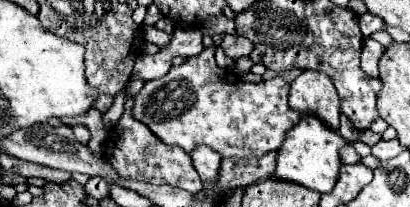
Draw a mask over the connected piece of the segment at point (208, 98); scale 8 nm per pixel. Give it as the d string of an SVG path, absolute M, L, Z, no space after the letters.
M213 44L211 48L205 48L197 56L187 58L183 66L171 68L163 78L145 82L141 92L135 96L135 108L133 108L135 120L143 122L165 144L179 146L185 152L191 152L199 144L213 148L221 156L237 156L237 158L265 156L269 152L275 152L281 146L285 134L301 118L299 112L291 110L287 104L289 84L281 76L261 80L259 84L249 84L239 78L231 82L231 74L227 70L221 70L215 64L215 50L217 50L217 44Z

